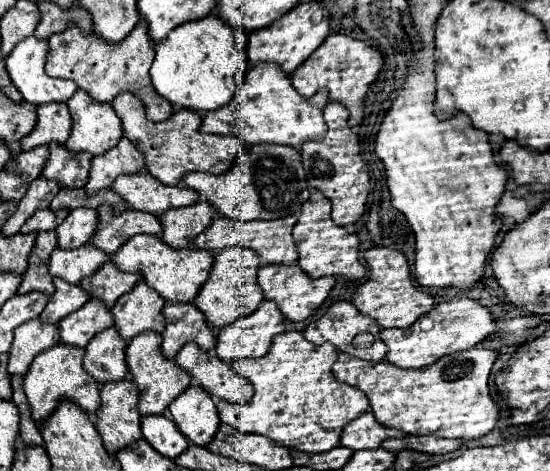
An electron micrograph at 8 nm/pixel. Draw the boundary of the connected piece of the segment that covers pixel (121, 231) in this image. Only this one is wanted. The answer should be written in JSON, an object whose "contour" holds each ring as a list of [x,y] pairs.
{"contour":[[[108,204],[98,206],[100,224],[92,238],[92,244],[104,250],[108,256],[116,254],[118,248],[136,234],[160,234],[162,224],[156,214],[140,212],[140,210],[124,210],[122,214],[114,214]]]}

